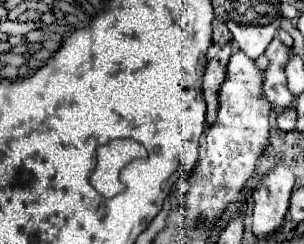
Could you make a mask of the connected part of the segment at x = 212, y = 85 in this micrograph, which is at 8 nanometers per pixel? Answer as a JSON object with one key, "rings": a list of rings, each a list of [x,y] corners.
{"rings":[[[230,40],[226,42],[214,58],[208,60],[206,64],[206,70],[204,70],[204,82],[202,82],[202,88],[204,88],[204,100],[208,104],[208,122],[212,124],[214,118],[216,118],[216,110],[218,110],[218,88],[224,80],[224,70],[226,70],[226,64],[228,64],[228,58],[232,56],[232,50],[236,48],[236,42]]]}

